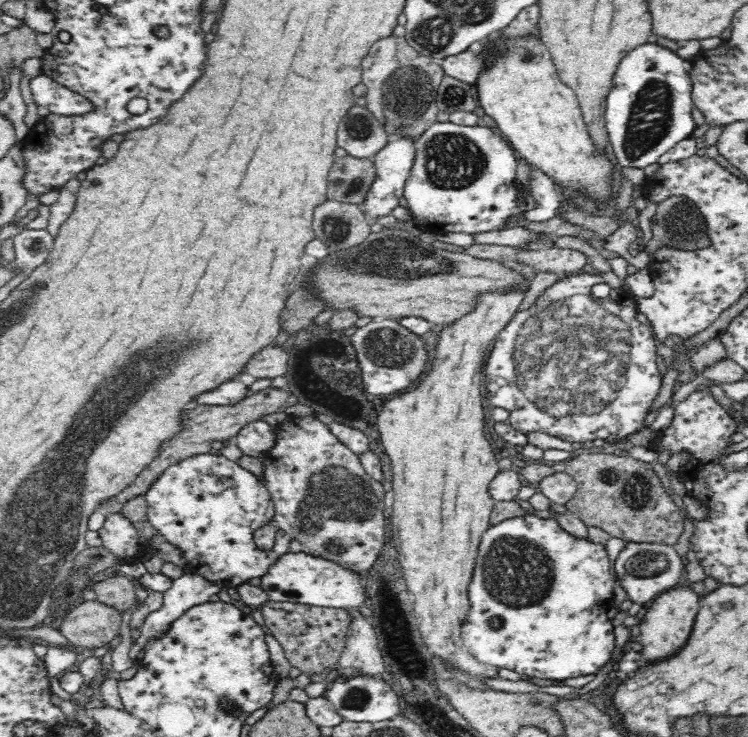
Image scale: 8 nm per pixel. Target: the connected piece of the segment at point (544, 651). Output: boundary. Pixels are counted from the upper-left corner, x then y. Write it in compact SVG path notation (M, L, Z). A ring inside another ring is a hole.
M527 514L488 527L476 555L469 596L473 609L461 634L462 643L476 659L521 675L553 681L597 673L610 660L616 646L615 626L606 613L614 604L616 575L605 545L576 538L555 519ZM492 618L502 618L502 628L492 628Z

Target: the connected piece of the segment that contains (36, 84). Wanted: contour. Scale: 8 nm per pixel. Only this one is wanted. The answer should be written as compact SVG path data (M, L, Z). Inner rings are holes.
M41 74L30 81L30 89L36 105L44 106L53 115L79 116L87 114L92 105L80 94L52 81Z

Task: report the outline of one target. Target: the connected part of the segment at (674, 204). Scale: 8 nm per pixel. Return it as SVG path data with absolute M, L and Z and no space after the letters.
M674 194L658 204L655 218L658 224L651 226L653 237L646 242L645 250L654 250L658 246L671 246L680 250L698 250L706 248L706 224L702 216L692 216L690 222L690 206L682 208L678 202L686 202L685 196Z

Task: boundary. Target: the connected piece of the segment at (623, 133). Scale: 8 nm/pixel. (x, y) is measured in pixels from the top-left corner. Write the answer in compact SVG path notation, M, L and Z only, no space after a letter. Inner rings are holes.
M658 44L630 50L617 66L613 88L606 100L606 129L616 161L622 167L644 169L697 130L692 118L693 88L689 64Z

